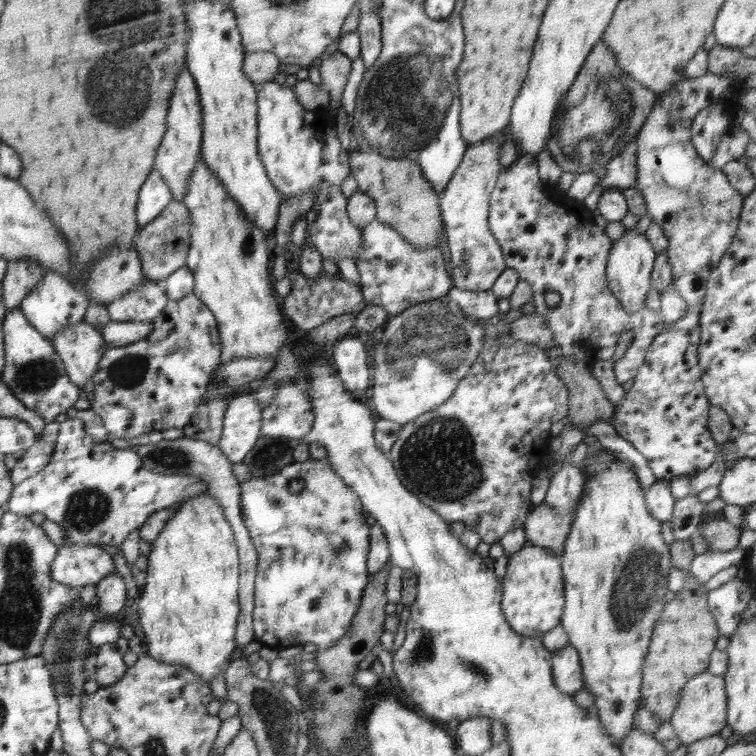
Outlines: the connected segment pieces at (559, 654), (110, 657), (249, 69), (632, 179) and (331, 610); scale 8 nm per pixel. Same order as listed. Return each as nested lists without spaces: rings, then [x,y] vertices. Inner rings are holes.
[[[568,644],[553,653],[552,678],[562,693],[574,695],[583,688],[580,655],[572,645]]]
[[[116,643],[103,644],[96,647],[96,672],[94,679],[100,687],[114,684],[126,673],[126,663],[123,654]]]
[[[270,51],[245,53],[242,71],[254,84],[272,81],[281,72],[281,60]]]
[[[636,137],[614,156],[605,166],[606,173],[600,184],[606,189],[627,190],[636,186],[637,146]]]
[[[308,459],[304,462],[292,462],[278,473],[269,477],[250,477],[241,486],[241,510],[242,518],[248,529],[252,544],[258,552],[258,568],[256,569],[256,578],[254,582],[255,601],[253,608],[253,631],[254,636],[262,645],[280,651],[289,646],[305,645],[306,642],[312,642],[320,650],[330,648],[338,639],[344,636],[344,633],[350,627],[352,619],[361,603],[361,598],[369,584],[369,574],[366,566],[368,561],[368,551],[370,550],[370,525],[366,523],[366,518],[362,515],[363,506],[359,496],[352,490],[330,466],[328,459]],[[292,478],[304,480],[304,488],[297,493],[289,491],[289,484]]]

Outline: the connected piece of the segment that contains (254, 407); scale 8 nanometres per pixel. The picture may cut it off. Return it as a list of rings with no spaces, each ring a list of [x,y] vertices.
[[[251,394],[234,397],[226,406],[222,438],[217,446],[235,464],[243,462],[243,458],[261,438],[263,407]]]

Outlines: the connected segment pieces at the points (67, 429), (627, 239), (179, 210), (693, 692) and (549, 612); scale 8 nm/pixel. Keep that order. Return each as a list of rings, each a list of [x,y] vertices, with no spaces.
[[[70,418],[59,423],[58,440],[53,447],[50,462],[40,472],[17,484],[10,493],[7,510],[26,515],[42,512],[66,528],[67,544],[70,545],[112,545],[119,547],[132,530],[140,528],[152,514],[166,512],[178,501],[202,495],[208,488],[204,479],[192,475],[160,474],[142,466],[140,456],[131,449],[118,450],[107,442],[97,442],[86,434],[84,422]]]
[[[627,230],[623,236],[612,244],[608,262],[606,262],[606,278],[610,290],[620,301],[624,311],[636,312],[641,310],[646,300],[646,294],[651,288],[651,272],[657,254],[652,243],[644,234],[634,230]]]
[[[172,199],[154,220],[140,229],[134,246],[138,250],[138,258],[142,264],[142,274],[150,281],[163,282],[174,271],[186,264],[187,254],[191,245],[192,220],[190,212],[183,201]]]
[[[706,670],[690,678],[681,688],[680,700],[668,724],[674,729],[680,743],[684,745],[710,735],[718,735],[727,725],[727,696],[723,677],[714,676]]]
[[[526,544],[510,555],[506,573],[501,579],[501,607],[513,631],[522,636],[543,638],[544,633],[560,624],[565,603],[561,564],[560,555],[555,555],[550,549],[538,545]]]

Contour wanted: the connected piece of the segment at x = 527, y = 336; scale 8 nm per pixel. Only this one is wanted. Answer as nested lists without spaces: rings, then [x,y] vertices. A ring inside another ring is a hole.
[[[536,313],[524,315],[513,322],[509,322],[511,336],[515,340],[532,342],[546,350],[554,343],[552,329],[547,321]]]

